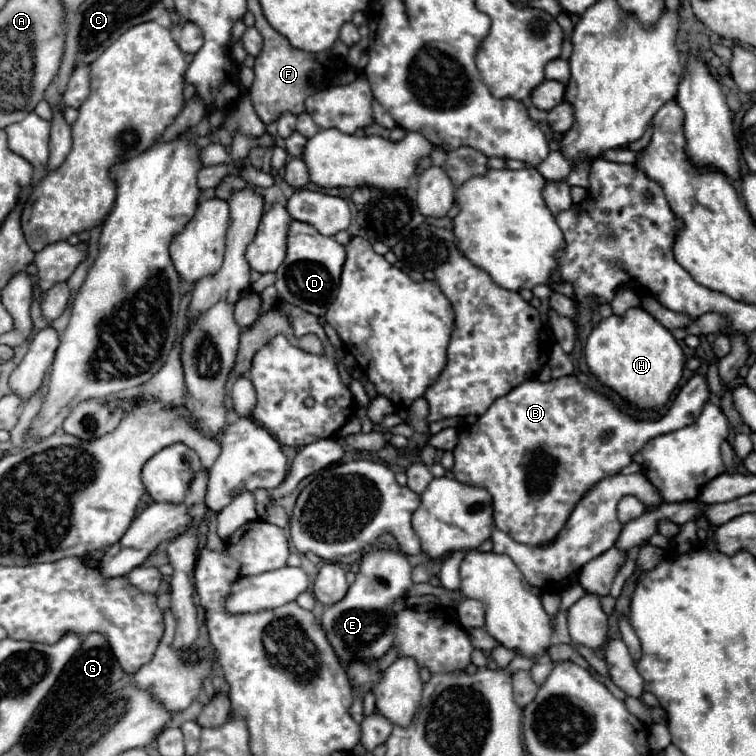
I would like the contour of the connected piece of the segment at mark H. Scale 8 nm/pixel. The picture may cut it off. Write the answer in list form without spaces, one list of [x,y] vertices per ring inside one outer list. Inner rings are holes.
[[[641,306],[629,308],[623,316],[611,314],[609,318],[603,318],[587,336],[585,358],[589,370],[601,384],[613,388],[637,408],[665,404],[677,388],[685,366],[685,354],[671,330],[661,326],[657,318]]]

